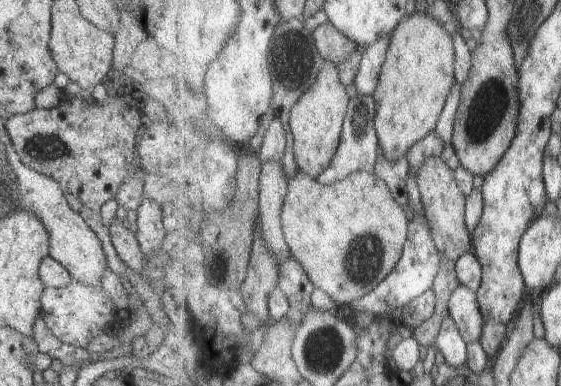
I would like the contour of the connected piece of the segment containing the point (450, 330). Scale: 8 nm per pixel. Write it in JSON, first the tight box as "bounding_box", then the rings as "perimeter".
{"bounding_box":[436,316,469,369],"perimeter":[[[452,316],[446,319],[436,347],[440,350],[446,362],[460,369],[469,364],[469,342],[464,338],[456,319]]]}

